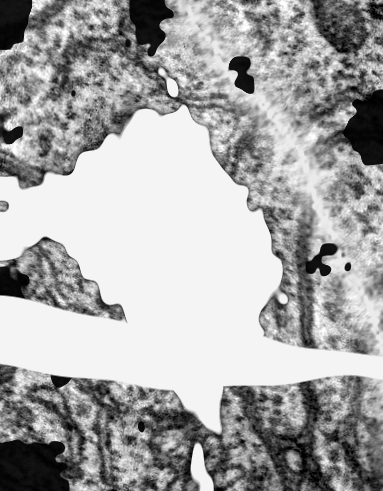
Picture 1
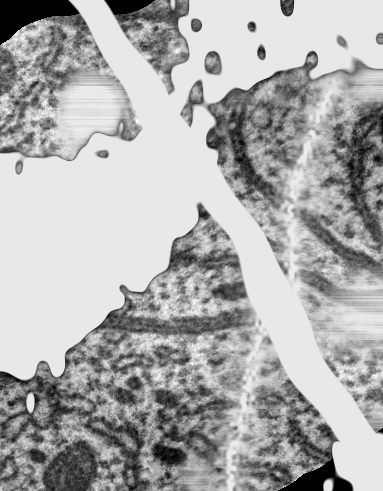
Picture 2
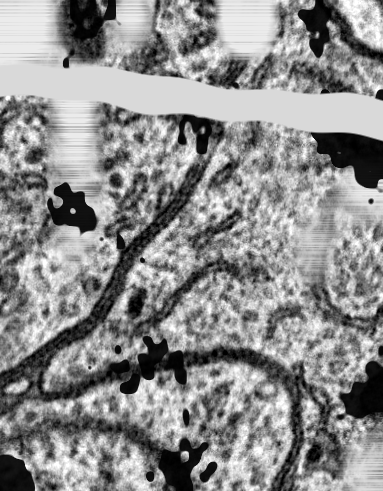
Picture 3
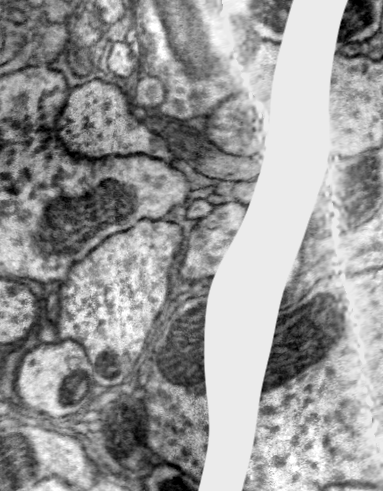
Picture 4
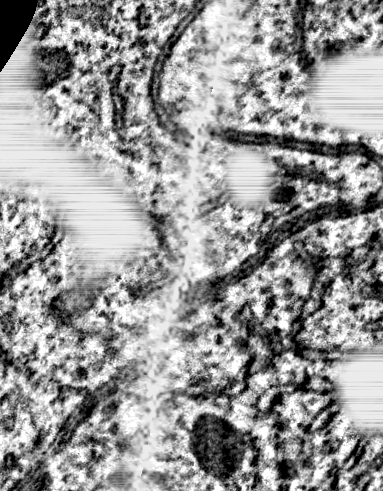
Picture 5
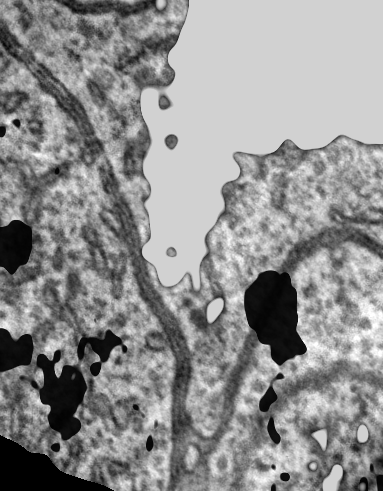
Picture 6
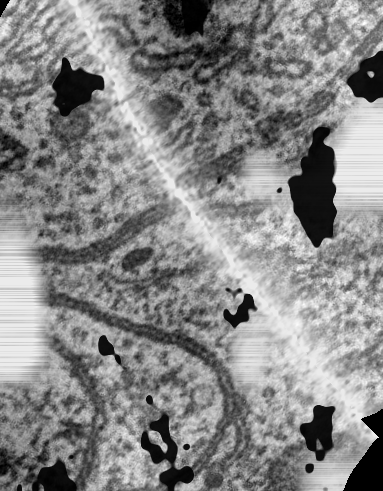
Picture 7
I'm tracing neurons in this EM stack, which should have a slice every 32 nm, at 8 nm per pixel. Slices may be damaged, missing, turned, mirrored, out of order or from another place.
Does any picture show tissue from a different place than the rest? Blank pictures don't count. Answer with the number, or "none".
4

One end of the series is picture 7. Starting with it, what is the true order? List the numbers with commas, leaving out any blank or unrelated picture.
7, 2, 3, 6, 1, 5

